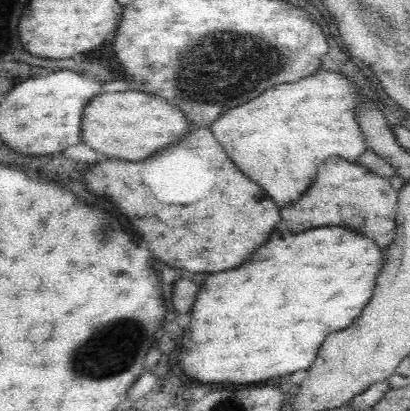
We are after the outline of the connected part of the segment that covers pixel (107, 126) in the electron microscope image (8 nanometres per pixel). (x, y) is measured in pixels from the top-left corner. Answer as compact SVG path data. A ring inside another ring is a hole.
M140 90L108 92L88 102L82 118L82 142L112 160L138 162L168 144L180 142L192 128L182 110L156 94Z

